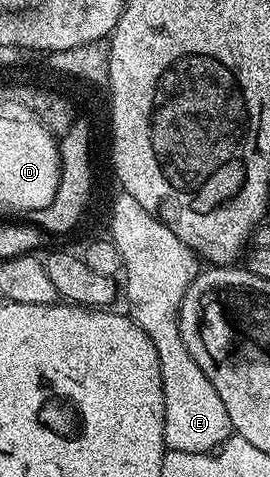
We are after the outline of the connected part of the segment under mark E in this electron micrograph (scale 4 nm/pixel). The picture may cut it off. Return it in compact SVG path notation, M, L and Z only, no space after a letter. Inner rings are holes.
M119 193L111 203L109 238L119 250L122 274L127 274L130 318L146 333L149 341L153 341L153 349L157 349L165 405L163 442L170 450L181 453L214 452L233 434L229 413L225 413L225 401L217 397L213 381L201 373L201 365L197 365L189 349L185 349L179 332L179 306L189 285L199 276L200 260L177 233L141 209L141 205L125 193Z

